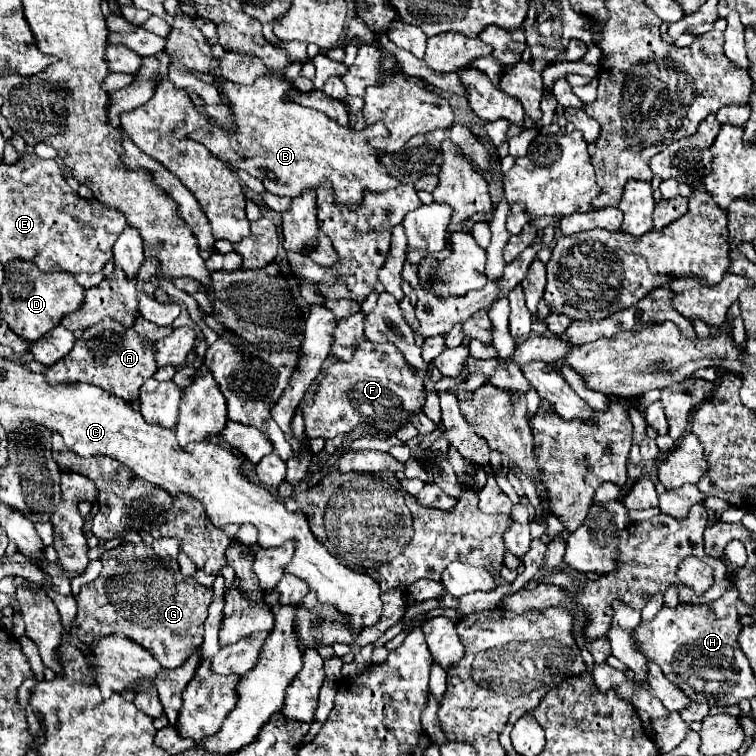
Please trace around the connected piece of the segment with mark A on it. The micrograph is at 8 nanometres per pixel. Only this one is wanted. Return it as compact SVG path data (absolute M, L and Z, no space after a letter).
M103 321L97 323L93 327L89 327L75 343L75 347L69 351L69 355L65 355L63 359L59 359L57 363L49 365L45 371L45 377L49 379L49 383L59 385L59 383L91 383L91 385L99 385L101 389L105 389L107 393L121 397L125 401L137 401L139 389L141 385L153 377L157 373L157 363L153 357L153 343L145 337L139 337L133 329L125 329L115 321Z

